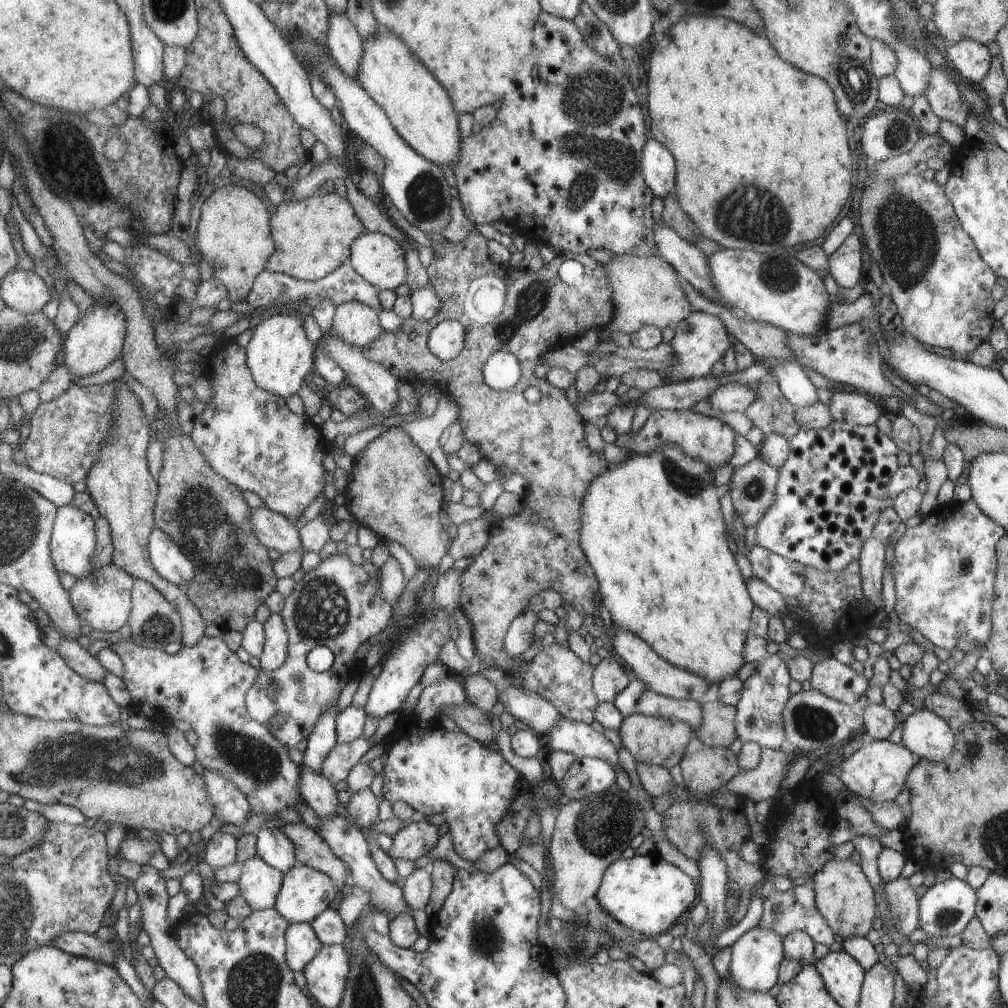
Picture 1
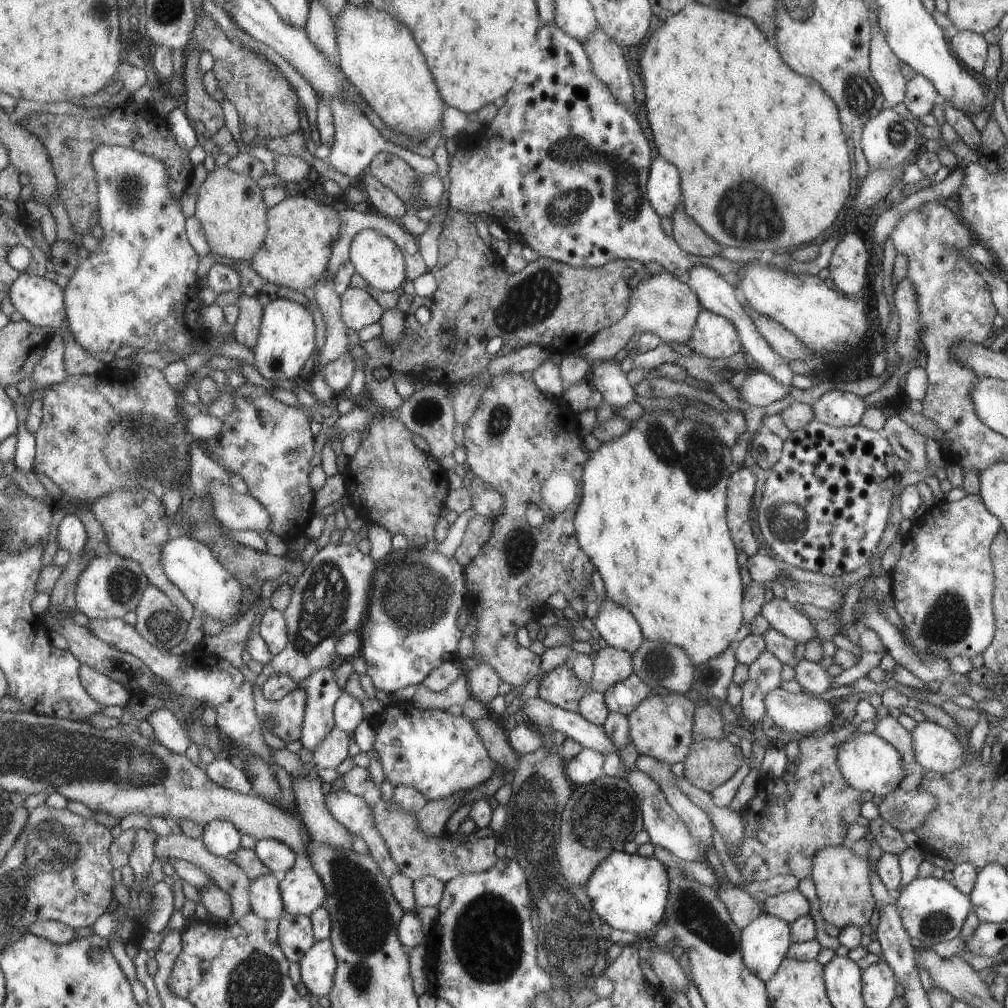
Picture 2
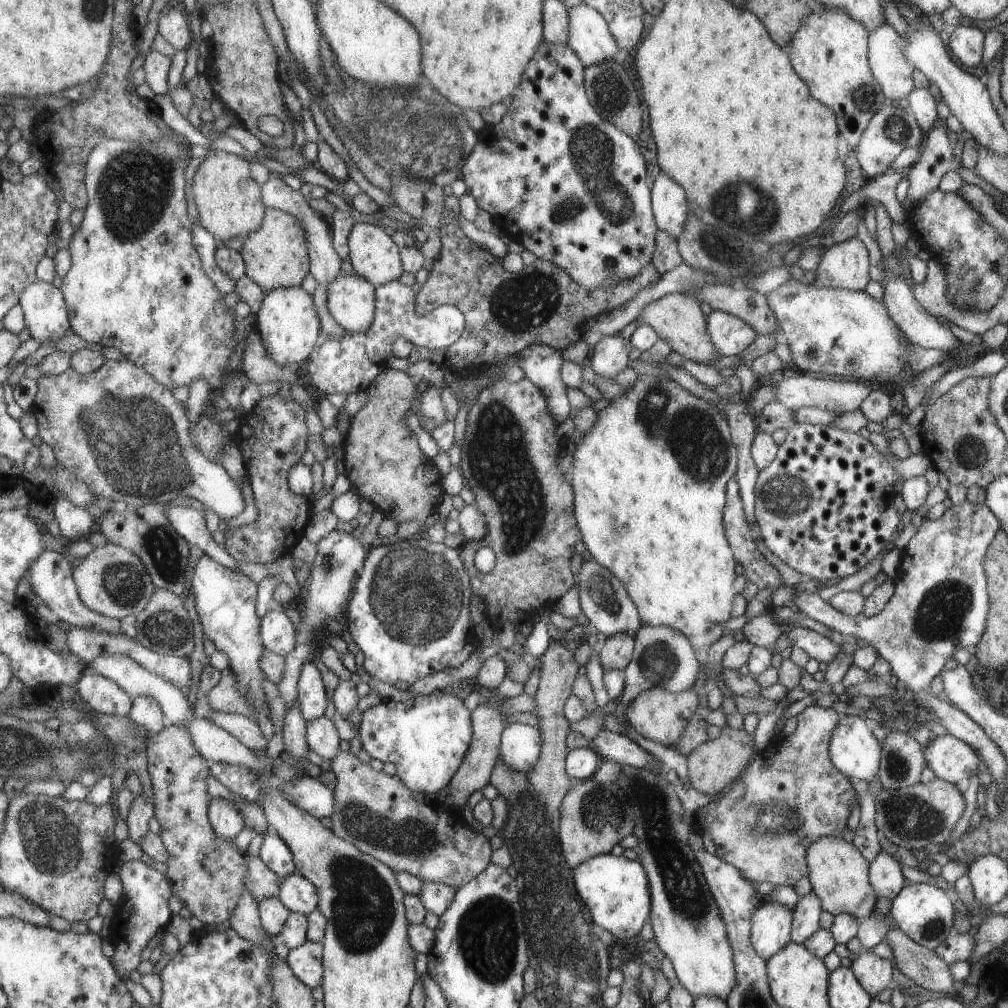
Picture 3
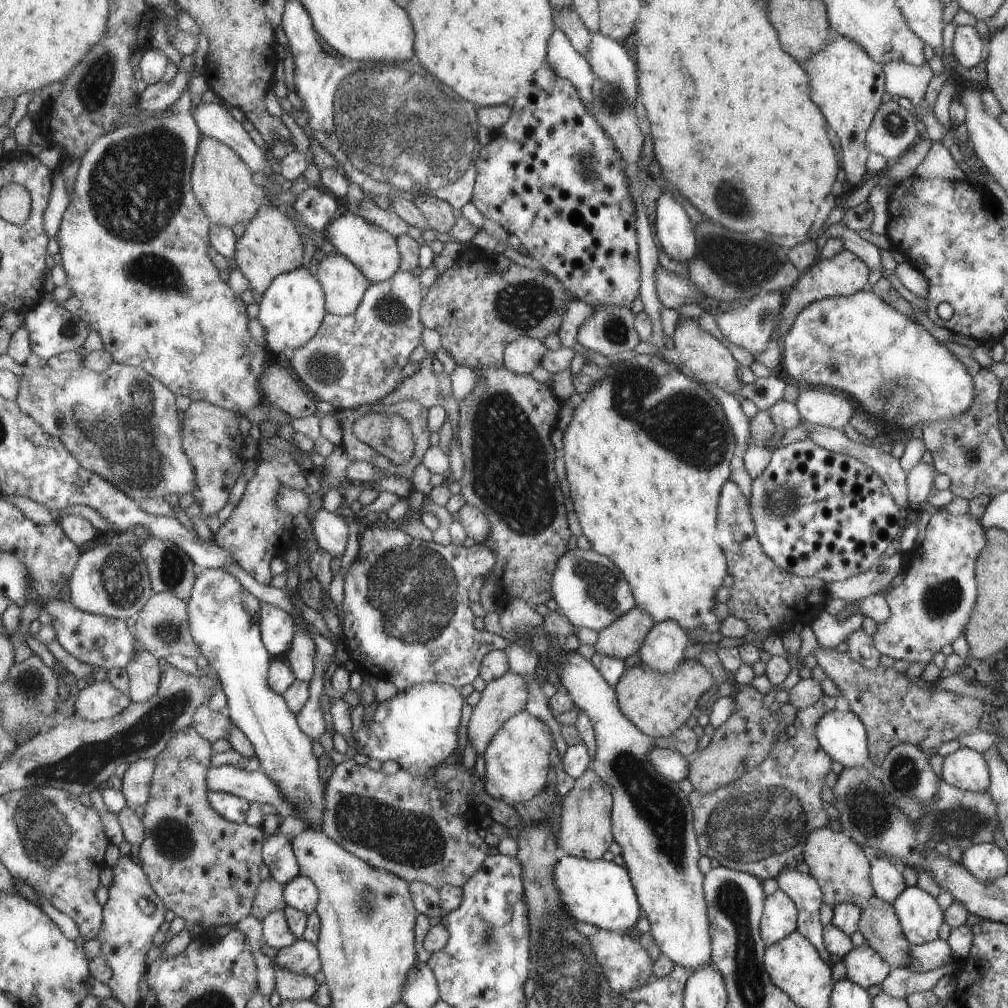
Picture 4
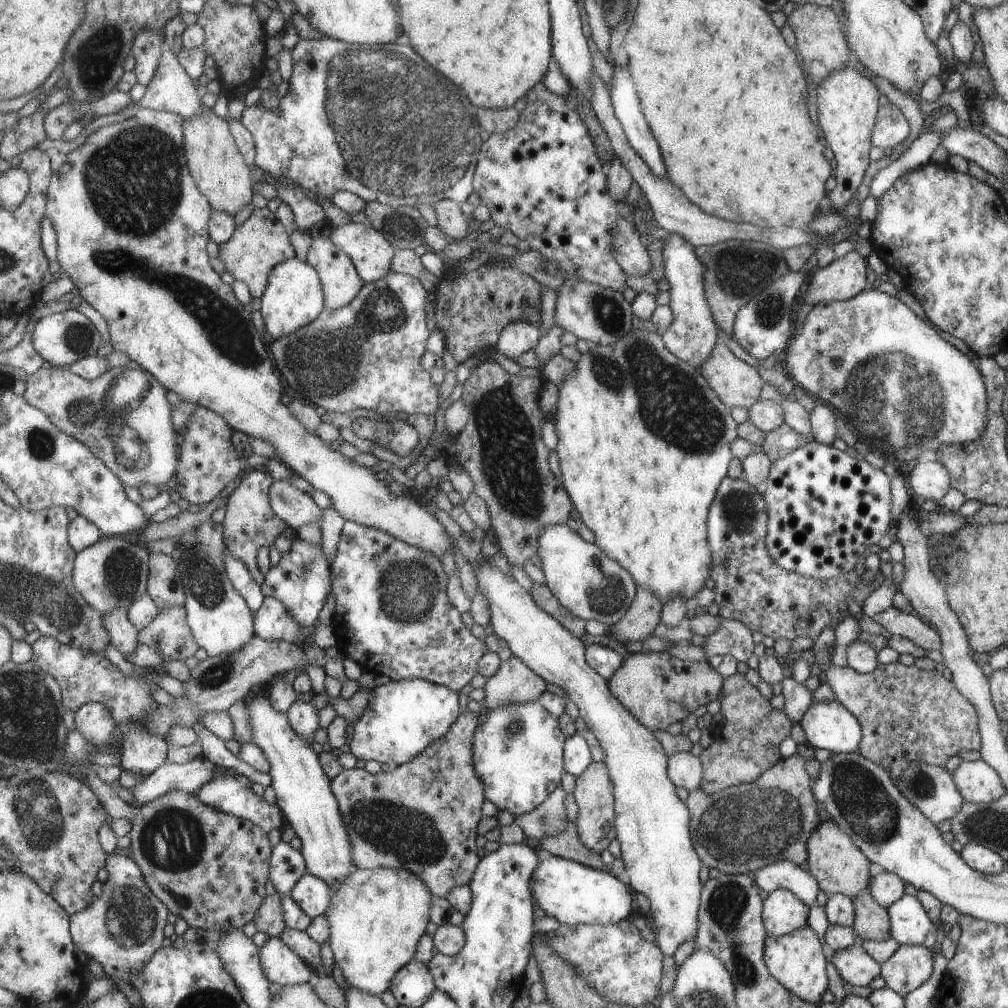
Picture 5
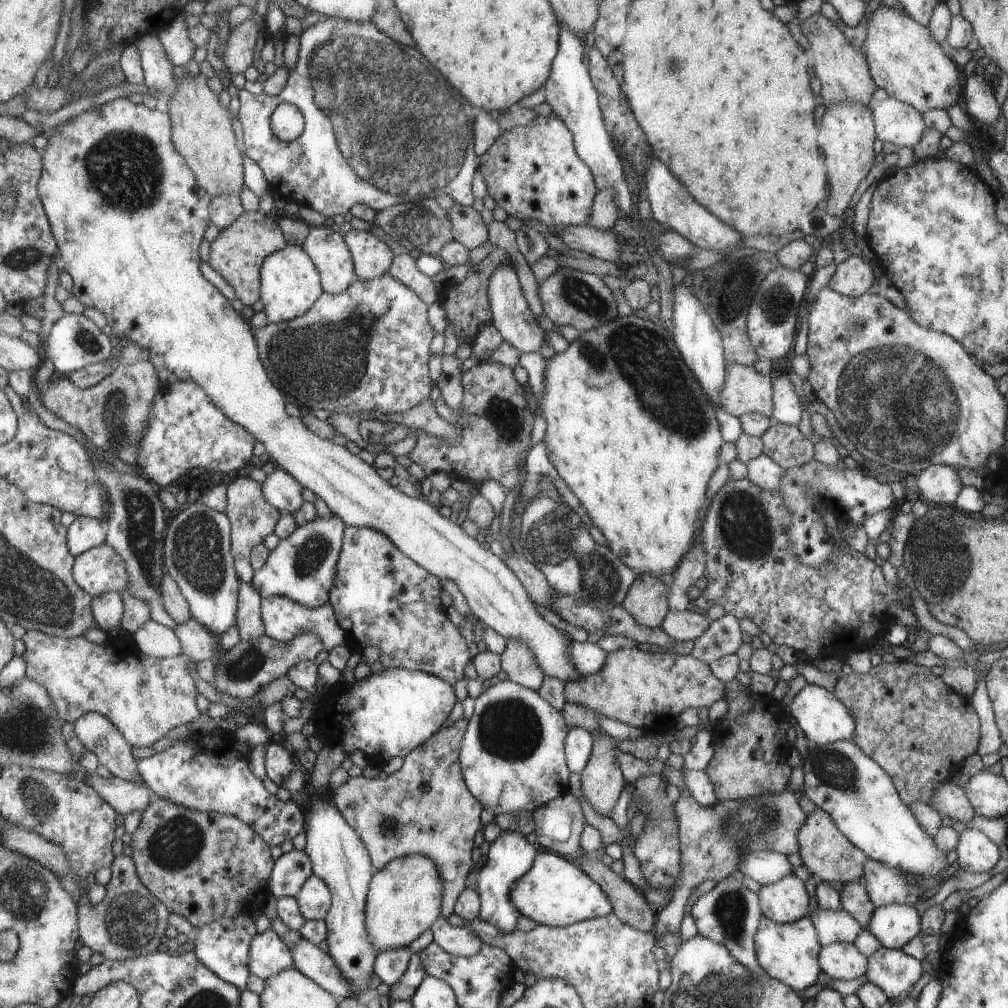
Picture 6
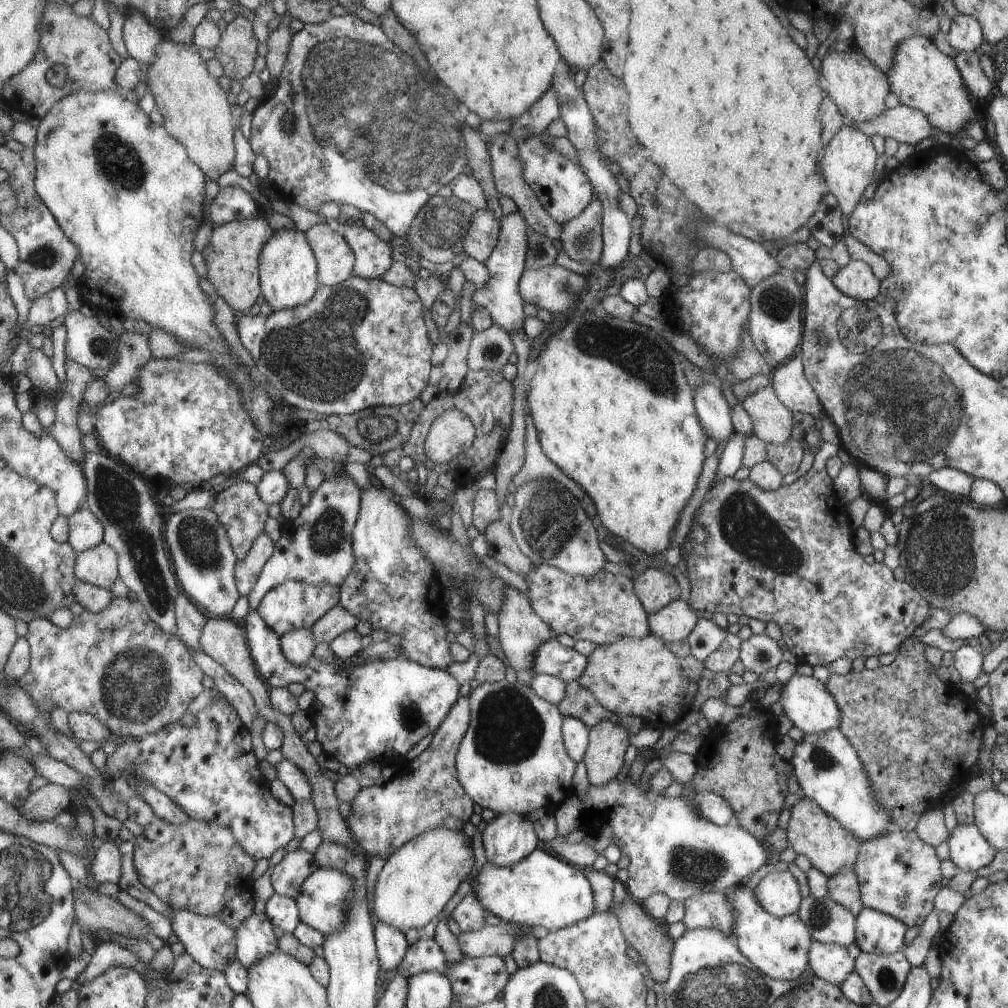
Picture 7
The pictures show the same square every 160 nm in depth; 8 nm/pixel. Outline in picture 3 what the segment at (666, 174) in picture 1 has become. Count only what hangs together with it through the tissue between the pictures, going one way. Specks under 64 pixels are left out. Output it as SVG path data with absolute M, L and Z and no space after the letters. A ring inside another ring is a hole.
M657 173L651 187L651 208L655 224L669 236L676 236L684 229L688 202L684 190L665 173Z

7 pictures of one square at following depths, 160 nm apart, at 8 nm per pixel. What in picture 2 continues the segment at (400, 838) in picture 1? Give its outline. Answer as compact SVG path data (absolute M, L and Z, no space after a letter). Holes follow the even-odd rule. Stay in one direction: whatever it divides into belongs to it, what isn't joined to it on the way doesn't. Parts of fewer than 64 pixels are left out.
M467 791L455 792L447 798L429 800L427 806L417 812L419 828L427 836L441 836L446 832L445 828L449 818L463 806L463 798L467 796Z

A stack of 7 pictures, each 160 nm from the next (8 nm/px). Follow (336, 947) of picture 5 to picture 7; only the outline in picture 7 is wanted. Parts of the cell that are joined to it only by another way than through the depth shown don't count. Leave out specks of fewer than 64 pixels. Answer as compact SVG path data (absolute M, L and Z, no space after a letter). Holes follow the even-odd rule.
M433 827L418 834L390 856L377 876L374 888L374 912L378 922L396 926L403 932L408 928L421 930L443 912L449 900L457 894L457 888L473 872L473 868L478 869L475 866L471 839L463 831L449 827Z

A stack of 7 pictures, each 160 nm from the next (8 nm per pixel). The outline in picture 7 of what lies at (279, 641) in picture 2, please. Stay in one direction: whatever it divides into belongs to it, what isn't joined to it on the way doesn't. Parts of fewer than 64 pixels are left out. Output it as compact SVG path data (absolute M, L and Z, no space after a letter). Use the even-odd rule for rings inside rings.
M286 580L272 588L258 606L261 616L279 633L284 634L297 630L301 627L312 627L320 621L332 608L340 604L342 599L342 587L339 585L316 584L312 585L300 580Z

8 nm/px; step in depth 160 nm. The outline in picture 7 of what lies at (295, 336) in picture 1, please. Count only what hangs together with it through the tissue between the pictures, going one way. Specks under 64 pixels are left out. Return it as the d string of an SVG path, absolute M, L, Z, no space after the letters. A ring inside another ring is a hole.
M281 229L263 245L260 256L262 294L273 311L296 307L309 302L318 291L318 258L311 248L306 232Z

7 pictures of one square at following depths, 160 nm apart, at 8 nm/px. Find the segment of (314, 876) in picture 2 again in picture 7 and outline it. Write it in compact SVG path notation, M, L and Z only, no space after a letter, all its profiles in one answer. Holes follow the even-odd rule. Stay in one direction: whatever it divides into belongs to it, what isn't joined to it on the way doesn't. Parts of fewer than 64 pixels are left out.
M319 867L301 888L298 902L301 918L305 924L320 930L327 938L342 931L348 923L348 913L356 904L356 880L343 869Z

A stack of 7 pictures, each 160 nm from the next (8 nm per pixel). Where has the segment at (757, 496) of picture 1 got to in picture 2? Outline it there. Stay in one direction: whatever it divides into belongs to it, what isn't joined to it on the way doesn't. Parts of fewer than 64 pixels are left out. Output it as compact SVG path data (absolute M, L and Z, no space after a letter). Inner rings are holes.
M739 465L727 484L727 525L735 538L735 548L747 556L757 552L749 519L755 482L756 477L750 469Z

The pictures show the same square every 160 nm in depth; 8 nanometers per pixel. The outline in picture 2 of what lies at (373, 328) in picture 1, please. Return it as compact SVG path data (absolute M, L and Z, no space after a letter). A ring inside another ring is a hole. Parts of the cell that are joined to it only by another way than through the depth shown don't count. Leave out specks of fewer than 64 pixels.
M351 286L343 292L341 298L342 316L346 327L356 333L379 322L385 312L381 304L365 288Z

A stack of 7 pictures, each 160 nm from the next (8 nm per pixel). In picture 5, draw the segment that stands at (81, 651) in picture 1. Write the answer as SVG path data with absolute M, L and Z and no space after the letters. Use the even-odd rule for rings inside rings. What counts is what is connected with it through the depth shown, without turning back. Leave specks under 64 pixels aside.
M101 702L83 704L83 707L77 710L74 720L76 728L85 734L87 740L97 745L113 742L116 721L105 704Z

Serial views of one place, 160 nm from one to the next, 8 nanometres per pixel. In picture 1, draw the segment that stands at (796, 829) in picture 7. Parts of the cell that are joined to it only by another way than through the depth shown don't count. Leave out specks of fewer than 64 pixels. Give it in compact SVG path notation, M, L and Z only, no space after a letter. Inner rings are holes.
M849 857L843 860L827 860L827 864L814 874L811 883L815 892L814 904L835 935L843 940L867 935L876 912L873 890L861 865L855 864Z

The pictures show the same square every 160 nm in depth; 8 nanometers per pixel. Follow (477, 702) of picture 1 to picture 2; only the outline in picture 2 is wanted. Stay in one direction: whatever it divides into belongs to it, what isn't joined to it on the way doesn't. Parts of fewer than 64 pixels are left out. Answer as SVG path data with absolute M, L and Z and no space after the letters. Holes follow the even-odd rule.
M489 664L476 665L474 668L465 669L469 690L472 697L487 706L499 694L501 676Z

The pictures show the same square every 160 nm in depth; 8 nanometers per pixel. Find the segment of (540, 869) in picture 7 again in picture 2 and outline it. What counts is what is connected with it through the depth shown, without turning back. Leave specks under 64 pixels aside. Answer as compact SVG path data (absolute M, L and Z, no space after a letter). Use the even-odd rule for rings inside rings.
M623 851L611 852L595 868L584 886L584 892L587 892L595 914L601 916L609 927L637 935L662 924L670 895L670 878L659 856L641 858Z

